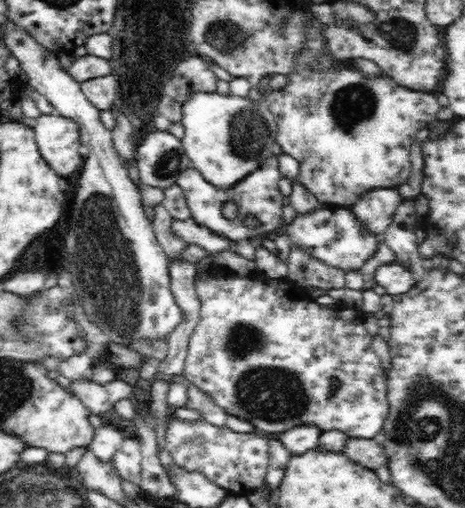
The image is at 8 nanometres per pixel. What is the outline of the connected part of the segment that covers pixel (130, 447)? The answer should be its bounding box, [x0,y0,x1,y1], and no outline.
[110,439,142,487]

